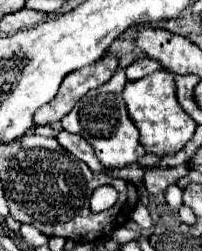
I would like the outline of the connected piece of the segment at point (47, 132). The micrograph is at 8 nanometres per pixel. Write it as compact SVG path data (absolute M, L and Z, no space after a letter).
M56 121L56 123L48 123L48 125L38 125L38 127L34 127L34 133L36 133L36 135L44 135L44 137L54 137L58 131L62 131L60 121Z

